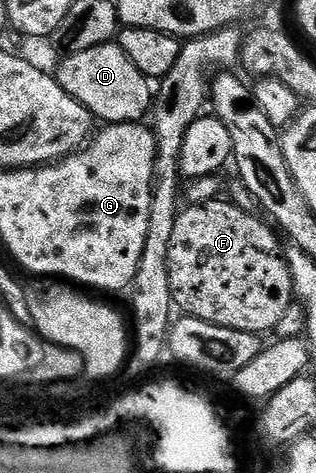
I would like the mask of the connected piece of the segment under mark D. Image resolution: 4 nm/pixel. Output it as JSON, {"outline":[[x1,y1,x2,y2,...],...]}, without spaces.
{"outline":[[116,44,91,47,89,51,80,51,76,55,68,55,59,60,56,76,60,87,72,95,95,119,102,123,119,125,120,123,138,123,142,116,149,114,152,109,152,81,145,77,124,55,124,51]]}

